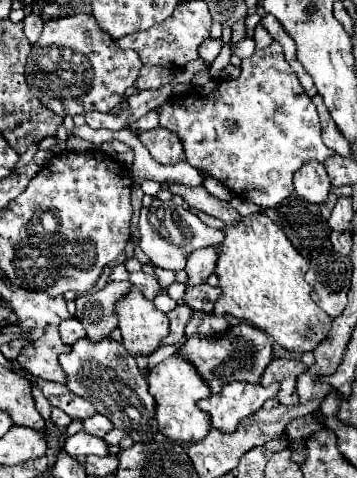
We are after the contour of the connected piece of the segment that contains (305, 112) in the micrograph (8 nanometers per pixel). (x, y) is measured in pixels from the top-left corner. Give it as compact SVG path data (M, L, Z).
M272 43L266 49L254 51L252 57L242 61L242 73L232 81L208 81L204 87L196 87L198 91L188 97L168 99L160 107L160 125L174 131L186 147L186 161L202 171L218 179L226 185L236 197L248 199L264 209L276 207L284 201L292 189L292 177L308 161L320 161L320 157L332 157L336 151L326 149L320 137L320 121L312 99L306 95L292 67L286 63L282 55L280 43Z

